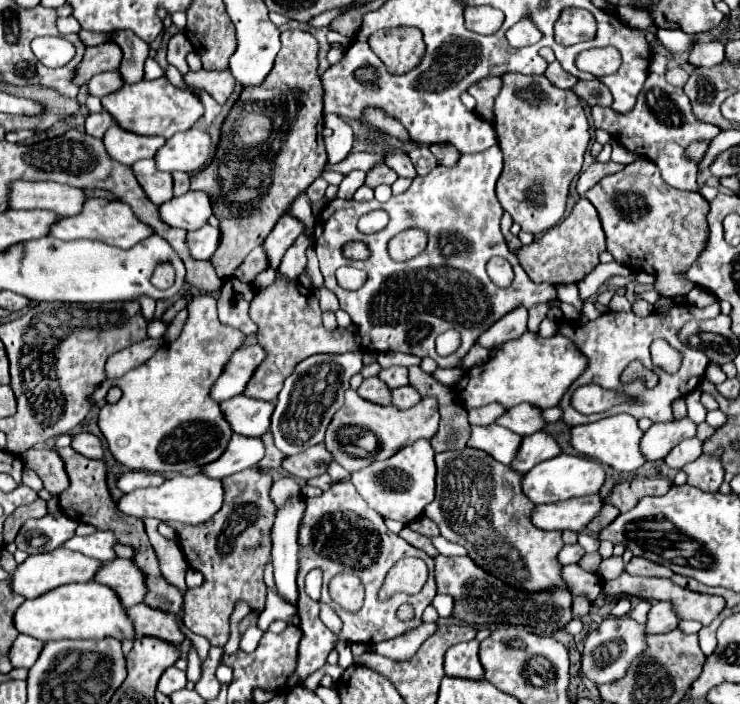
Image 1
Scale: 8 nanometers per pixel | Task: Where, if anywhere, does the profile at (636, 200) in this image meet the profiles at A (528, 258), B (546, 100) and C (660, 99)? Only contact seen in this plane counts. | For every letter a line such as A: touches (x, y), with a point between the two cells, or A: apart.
A: touches (599, 219)
B: apart
C: touches (663, 178)

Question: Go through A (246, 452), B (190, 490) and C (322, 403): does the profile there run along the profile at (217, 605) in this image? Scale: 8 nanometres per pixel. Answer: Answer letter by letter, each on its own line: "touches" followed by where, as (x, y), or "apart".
A: touches (252, 465)
B: touches (211, 518)
C: touches (273, 441)

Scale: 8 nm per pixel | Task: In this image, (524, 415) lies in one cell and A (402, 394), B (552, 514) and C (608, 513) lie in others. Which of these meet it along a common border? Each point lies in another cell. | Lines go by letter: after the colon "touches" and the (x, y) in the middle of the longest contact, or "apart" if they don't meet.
A: apart
B: apart
C: apart

